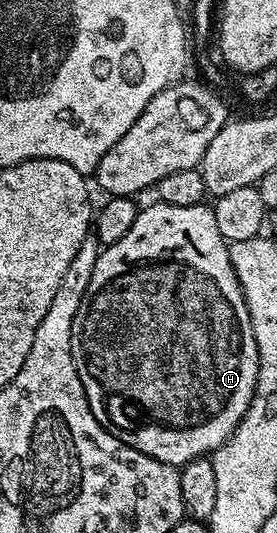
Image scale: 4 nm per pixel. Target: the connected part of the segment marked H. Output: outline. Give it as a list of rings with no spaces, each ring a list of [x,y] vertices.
[[[159,200],[153,203],[153,206],[148,206],[145,210],[143,207],[137,213],[130,232],[126,232],[126,236],[122,236],[118,244],[110,244],[101,249],[94,264],[94,272],[90,276],[90,285],[86,287],[86,296],[82,296],[78,316],[74,316],[72,363],[78,368],[78,376],[82,380],[90,412],[94,412],[98,424],[102,424],[106,432],[122,440],[122,444],[162,464],[179,468],[190,460],[211,455],[219,450],[220,445],[232,435],[234,428],[238,428],[242,416],[246,416],[258,380],[258,344],[254,340],[254,328],[250,324],[250,312],[246,308],[240,281],[228,255],[229,243],[225,242],[222,232],[218,232],[212,206],[201,204],[178,208],[174,204]]]

